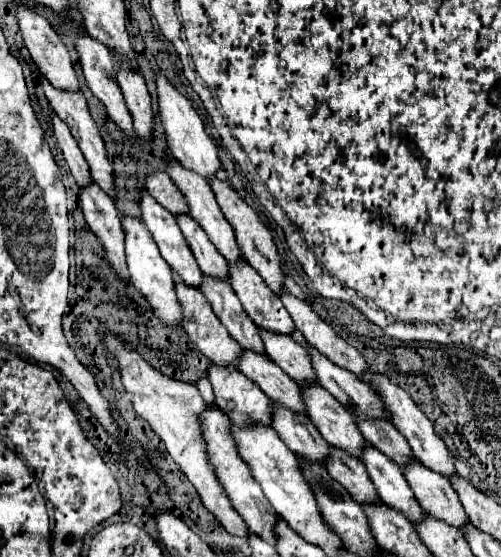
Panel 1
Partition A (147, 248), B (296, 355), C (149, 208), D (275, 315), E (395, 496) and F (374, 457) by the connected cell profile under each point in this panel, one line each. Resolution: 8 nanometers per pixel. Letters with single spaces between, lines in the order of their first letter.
A
B
C
D
E F

